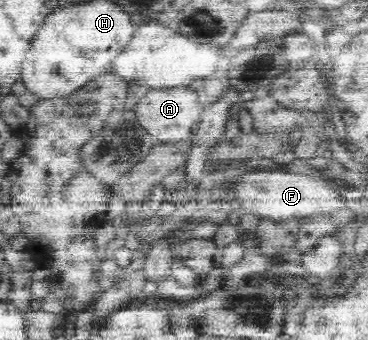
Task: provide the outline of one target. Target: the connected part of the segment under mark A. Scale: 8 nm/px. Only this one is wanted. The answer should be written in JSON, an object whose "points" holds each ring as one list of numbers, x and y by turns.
{"points":[[161,86,150,88,135,105,134,112,139,124,142,124,157,140,161,143,169,143,189,139,198,128,203,109,197,98,197,92,190,86]]}

